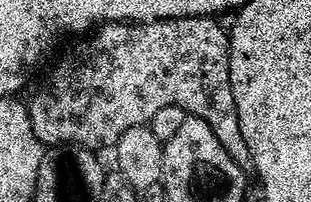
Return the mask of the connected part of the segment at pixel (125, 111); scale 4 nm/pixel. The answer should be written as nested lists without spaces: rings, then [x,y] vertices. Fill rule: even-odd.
[[[190,16],[138,23],[105,22],[93,29],[73,54],[66,55],[49,72],[48,79],[33,92],[32,99],[27,99],[34,136],[38,136],[40,143],[48,148],[69,145],[100,152],[103,146],[115,147],[126,128],[146,126],[158,108],[177,106],[191,117],[206,120],[214,136],[218,136],[218,144],[230,152],[234,164],[245,172],[251,171],[250,148],[246,148],[246,140],[242,140],[242,128],[238,128],[238,108],[234,108],[234,92],[230,88],[228,36],[229,31],[222,29],[215,17]]]

